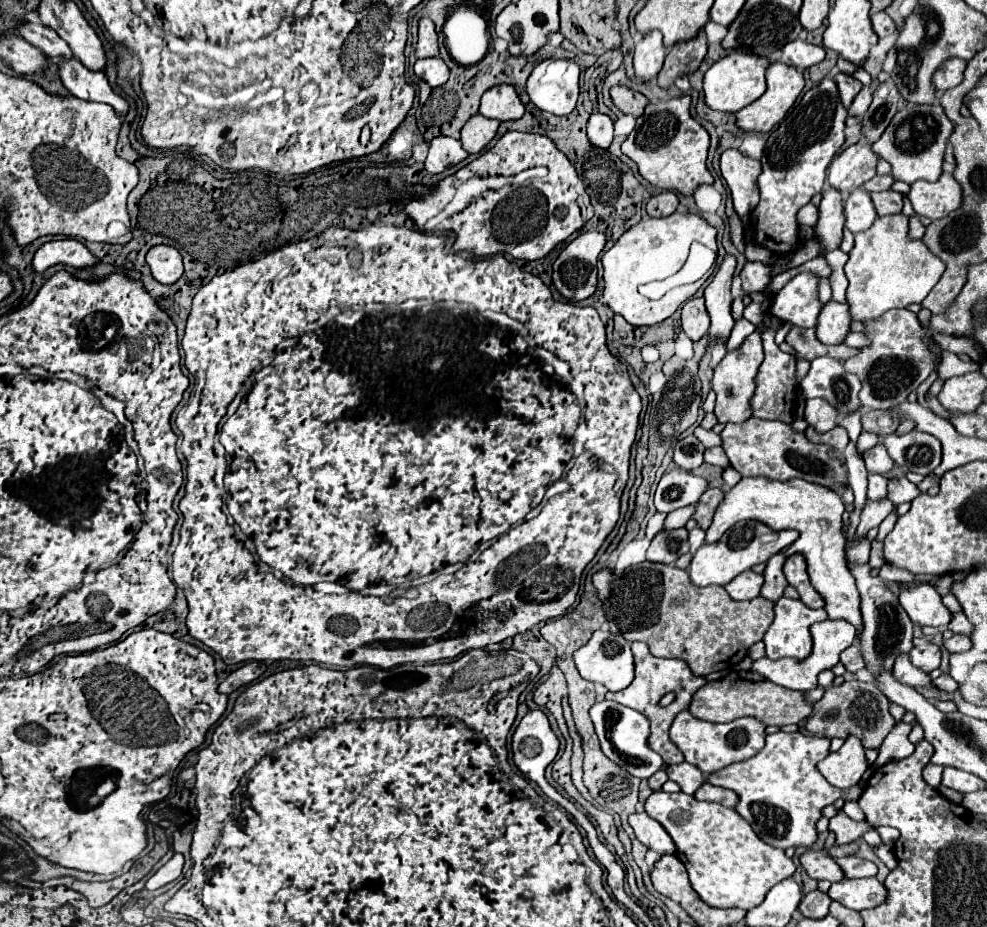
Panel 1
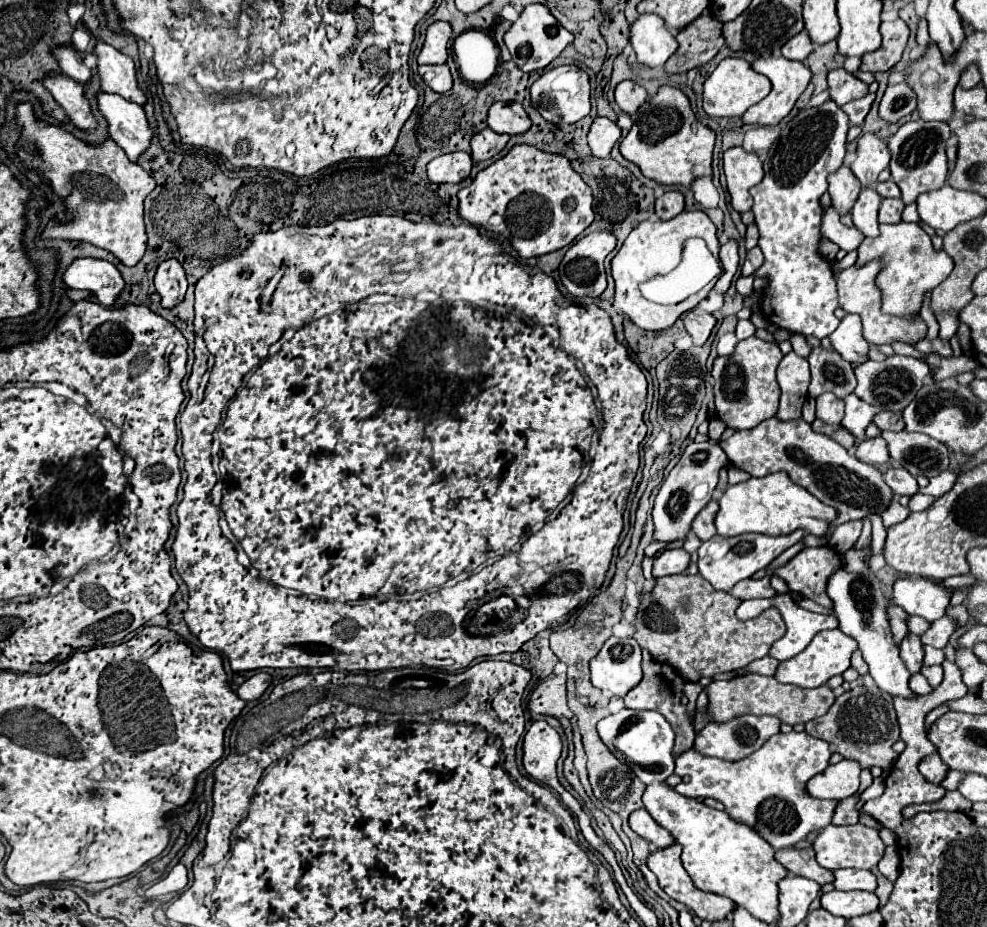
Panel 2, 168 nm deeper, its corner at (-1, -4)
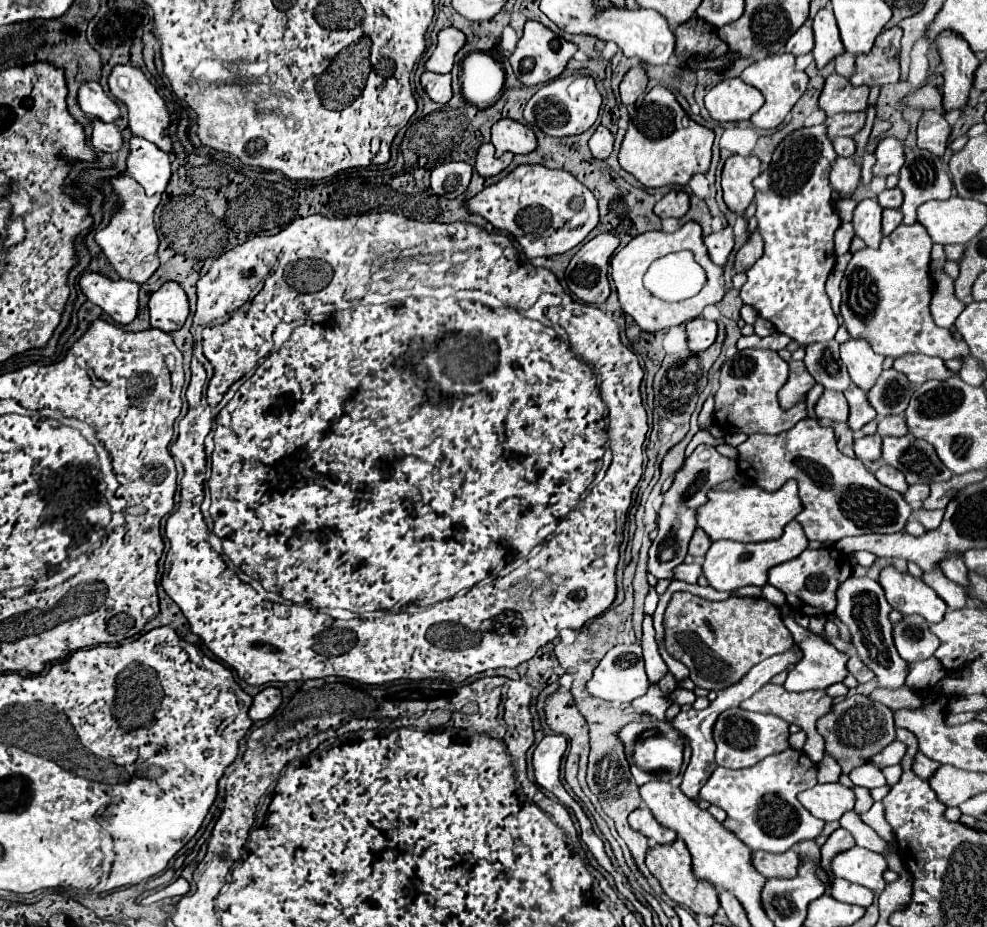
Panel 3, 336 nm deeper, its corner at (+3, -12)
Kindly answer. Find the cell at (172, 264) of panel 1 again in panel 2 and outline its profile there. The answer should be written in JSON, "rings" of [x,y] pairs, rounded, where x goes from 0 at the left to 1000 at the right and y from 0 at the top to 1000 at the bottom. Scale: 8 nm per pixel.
{"rings":[[[168,280],[160,287],[158,293],[158,315],[164,321],[164,330],[166,332],[176,332],[178,328],[182,328],[188,319],[190,313],[190,304],[188,304],[188,296],[186,289],[182,287],[180,280]]]}

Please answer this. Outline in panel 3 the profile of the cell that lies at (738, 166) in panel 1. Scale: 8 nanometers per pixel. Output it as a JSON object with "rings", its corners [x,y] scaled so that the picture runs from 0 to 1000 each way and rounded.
{"rings":[[[740,168],[732,183],[732,205],[736,222],[752,231],[762,214],[764,201],[762,194],[770,188],[770,173],[766,168]]]}

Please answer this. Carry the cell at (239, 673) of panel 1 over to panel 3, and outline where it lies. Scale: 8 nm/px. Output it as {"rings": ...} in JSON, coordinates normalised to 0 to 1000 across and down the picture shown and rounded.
{"rings":[[[272,740],[267,744],[263,744],[257,753],[255,753],[255,759],[253,759],[253,766],[251,766],[251,772],[255,777],[270,777],[274,775],[280,764],[284,762],[286,757],[286,749],[282,742],[278,740]]]}

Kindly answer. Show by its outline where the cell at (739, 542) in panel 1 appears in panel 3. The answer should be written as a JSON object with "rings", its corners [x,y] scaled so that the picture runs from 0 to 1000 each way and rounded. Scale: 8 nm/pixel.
{"rings":[[[800,563],[796,565],[794,578],[784,583],[784,585],[762,585],[762,587],[754,587],[754,585],[742,585],[742,583],[727,583],[719,589],[719,593],[715,595],[713,608],[711,608],[711,619],[715,621],[717,630],[723,636],[746,636],[752,632],[774,632],[776,630],[776,621],[778,615],[782,611],[788,611],[792,606],[798,606],[802,602],[806,602],[811,595],[815,595],[819,589],[819,580],[813,572],[813,567],[809,563]]]}

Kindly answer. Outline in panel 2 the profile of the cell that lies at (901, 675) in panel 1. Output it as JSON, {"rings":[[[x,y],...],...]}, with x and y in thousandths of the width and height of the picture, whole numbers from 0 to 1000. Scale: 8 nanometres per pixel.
{"rings":[[[920,682],[920,686],[912,693],[912,708],[924,727],[932,725],[932,721],[934,721],[934,710],[936,710],[934,699],[936,699],[936,695],[934,695],[932,686],[928,686],[924,682]]]}

